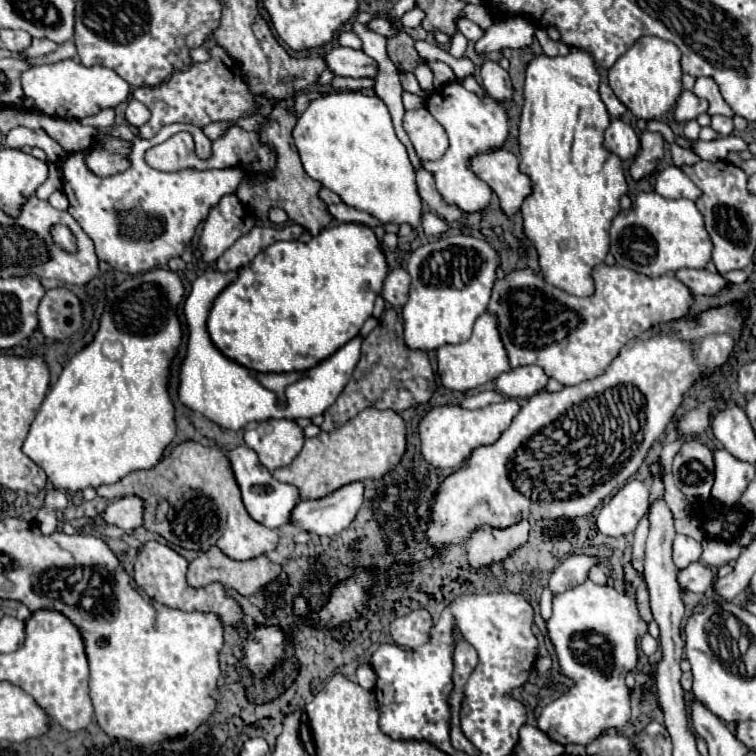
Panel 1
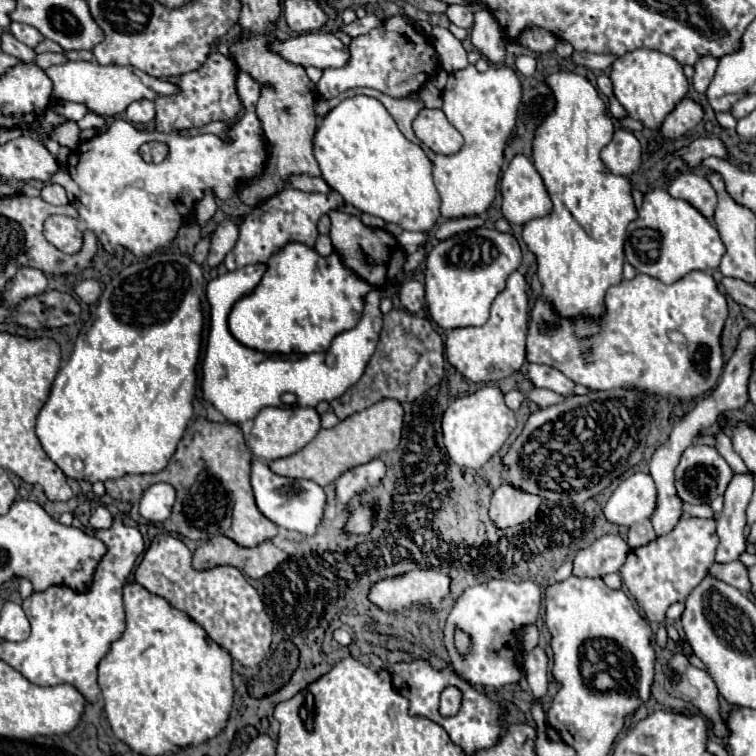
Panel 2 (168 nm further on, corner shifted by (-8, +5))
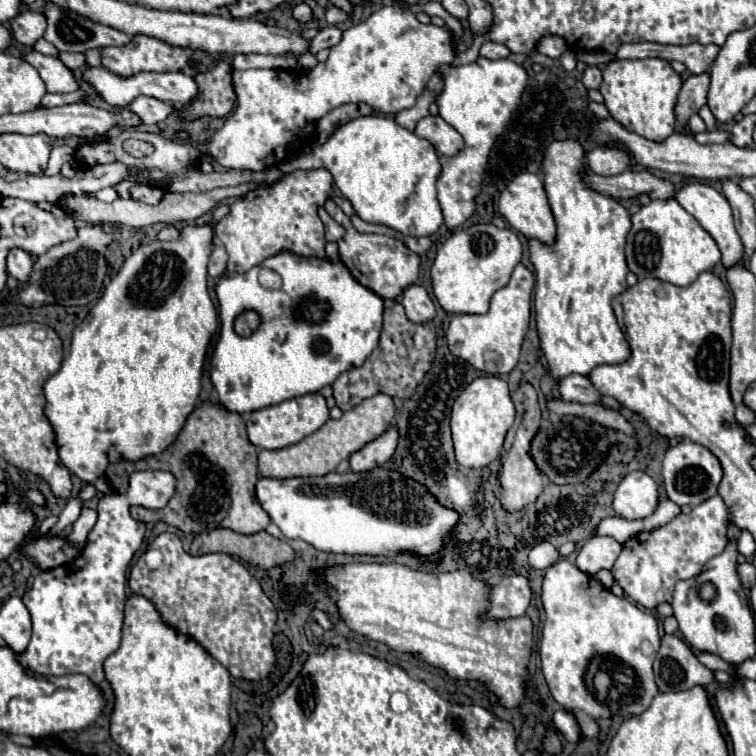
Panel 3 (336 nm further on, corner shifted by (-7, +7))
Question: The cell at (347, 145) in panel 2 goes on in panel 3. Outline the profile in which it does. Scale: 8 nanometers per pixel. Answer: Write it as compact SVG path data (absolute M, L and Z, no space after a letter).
M367 115L353 119L341 125L325 145L313 145L313 147L309 145L295 157L289 157L277 165L277 169L283 173L291 173L295 169L319 169L319 167L327 169L333 175L341 195L349 199L355 213L367 223L385 225L409 237L431 237L443 223L443 213L439 209L435 191L435 181L441 173L435 147L429 141L419 139L413 131L407 131L387 115Z

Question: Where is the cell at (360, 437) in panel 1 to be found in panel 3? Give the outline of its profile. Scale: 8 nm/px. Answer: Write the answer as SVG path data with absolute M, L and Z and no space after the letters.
M377 393L375 397L365 399L355 409L343 413L341 419L329 419L321 429L307 435L303 441L259 453L259 475L273 477L273 479L291 479L291 477L321 477L329 471L335 471L343 459L349 459L351 453L359 451L365 443L377 439L395 419L395 405L393 399L385 393Z

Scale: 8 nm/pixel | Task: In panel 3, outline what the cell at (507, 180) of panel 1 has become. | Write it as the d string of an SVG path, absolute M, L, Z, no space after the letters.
M519 173L509 185L507 191L501 193L499 199L499 213L507 219L507 223L523 233L527 239L537 239L545 245L551 245L551 241L555 241L555 221L553 221L553 213L545 195L545 187L541 177L533 175L533 173Z

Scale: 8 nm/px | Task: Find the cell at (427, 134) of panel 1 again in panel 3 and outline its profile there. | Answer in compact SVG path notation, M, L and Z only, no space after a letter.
M439 115L437 117L423 117L417 127L415 133L421 139L427 139L441 155L455 155L459 153L459 149L463 149L463 137L459 137L459 133L455 133L455 129L451 129L451 125L447 125Z

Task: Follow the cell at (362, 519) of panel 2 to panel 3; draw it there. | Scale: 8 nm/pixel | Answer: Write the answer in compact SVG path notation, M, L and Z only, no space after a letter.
M385 467L367 473L331 471L325 477L283 481L261 477L257 481L257 499L287 539L303 539L325 553L373 557L409 553L427 563L439 563L459 525L459 513L435 501L425 485Z

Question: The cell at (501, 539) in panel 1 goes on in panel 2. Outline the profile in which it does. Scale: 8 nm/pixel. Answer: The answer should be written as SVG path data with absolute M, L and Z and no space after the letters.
M502 485L494 491L490 503L490 519L494 527L508 529L518 523L526 523L532 515L536 515L542 499L538 495L524 493L512 485Z

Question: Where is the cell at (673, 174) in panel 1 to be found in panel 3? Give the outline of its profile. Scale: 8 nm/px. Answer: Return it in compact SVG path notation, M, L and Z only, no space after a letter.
M689 183L685 185L679 193L677 193L677 201L679 205L689 211L699 223L701 227L715 239L719 251L721 251L721 263L725 269L729 267L735 267L737 263L743 263L745 269L749 269L749 259L745 257L743 253L743 243L739 241L739 235L735 231L735 225L733 225L733 213L731 213L731 207L729 207L729 201L719 193L715 191L713 187L709 185L703 185L703 183Z

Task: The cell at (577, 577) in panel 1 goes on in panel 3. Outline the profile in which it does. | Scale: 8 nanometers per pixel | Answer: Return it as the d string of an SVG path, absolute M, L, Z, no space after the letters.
M591 535L579 549L575 565L587 575L595 575L599 569L611 569L621 549L623 545L613 537Z

